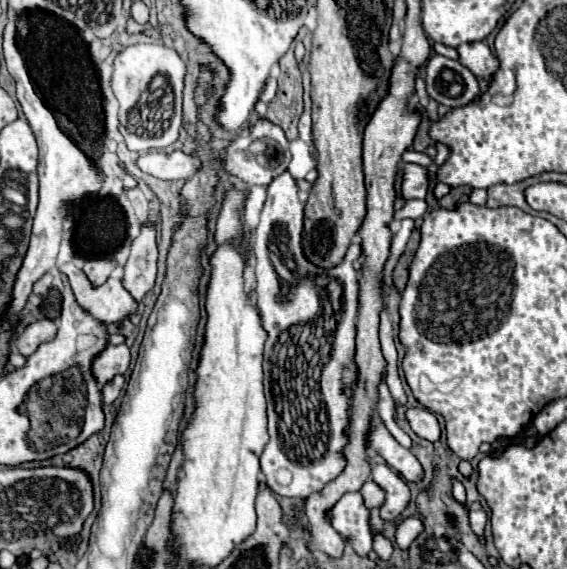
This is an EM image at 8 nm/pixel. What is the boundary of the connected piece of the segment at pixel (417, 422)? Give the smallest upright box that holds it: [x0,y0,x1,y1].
[406,407,440,441]

